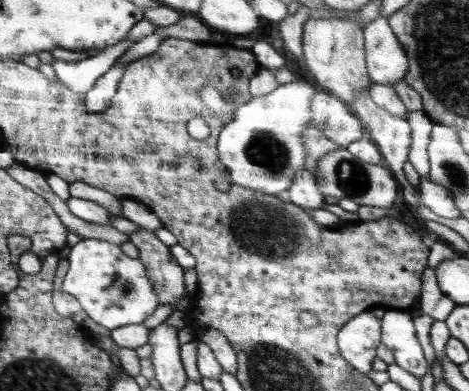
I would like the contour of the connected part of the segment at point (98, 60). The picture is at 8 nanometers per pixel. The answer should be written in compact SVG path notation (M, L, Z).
M127 37L121 42L107 46L103 50L93 53L93 56L81 61L63 61L54 59L51 66L57 79L73 91L86 94L93 88L101 75L105 75L109 68L118 61L132 45L133 40Z

